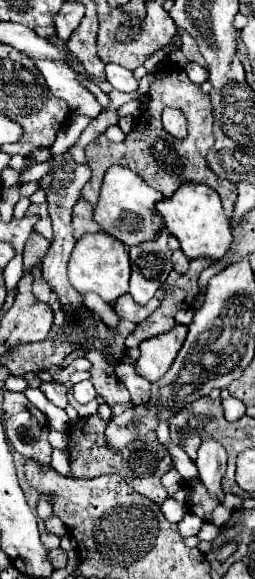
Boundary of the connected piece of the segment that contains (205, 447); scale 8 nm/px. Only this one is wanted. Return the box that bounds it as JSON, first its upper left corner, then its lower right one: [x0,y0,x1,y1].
[196,438,226,502]

